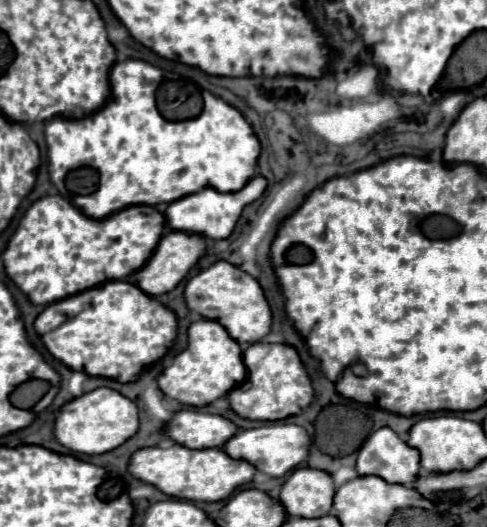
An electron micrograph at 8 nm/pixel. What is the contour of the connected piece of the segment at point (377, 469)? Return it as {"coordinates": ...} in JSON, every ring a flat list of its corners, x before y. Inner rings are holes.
{"coordinates":[[381,427,363,443,357,457,359,475,377,475,387,483,411,485,419,473,419,453,397,437,389,427]]}

